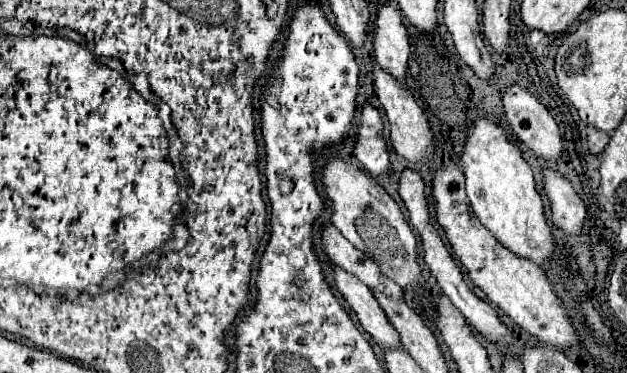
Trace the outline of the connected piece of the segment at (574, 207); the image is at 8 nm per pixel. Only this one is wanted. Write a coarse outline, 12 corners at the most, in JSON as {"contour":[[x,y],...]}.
{"contour":[[544,171],[552,223],[580,235],[586,207],[560,173]]}

